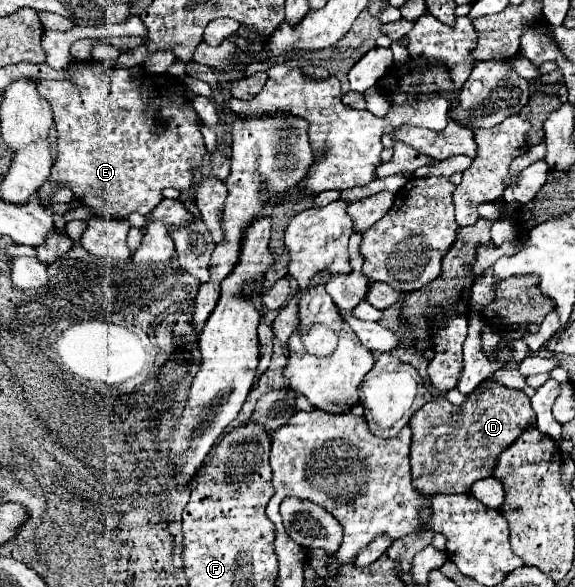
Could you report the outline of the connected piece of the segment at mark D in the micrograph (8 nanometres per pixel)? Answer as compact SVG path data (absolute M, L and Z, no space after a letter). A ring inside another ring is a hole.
M490 379L460 405L452 405L442 395L434 397L410 419L414 431L410 465L416 489L424 495L468 493L476 481L494 473L498 455L534 421L534 409L524 391L510 389Z

